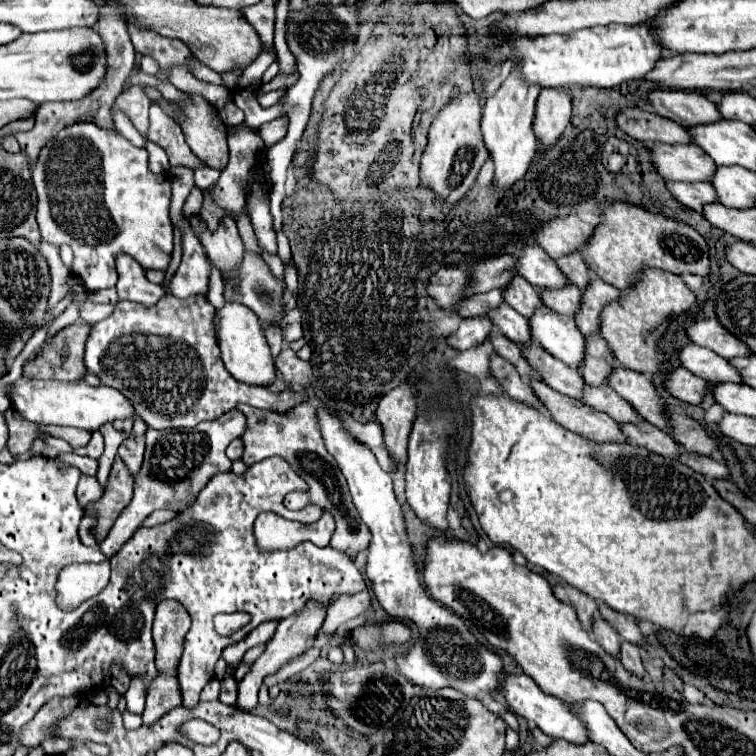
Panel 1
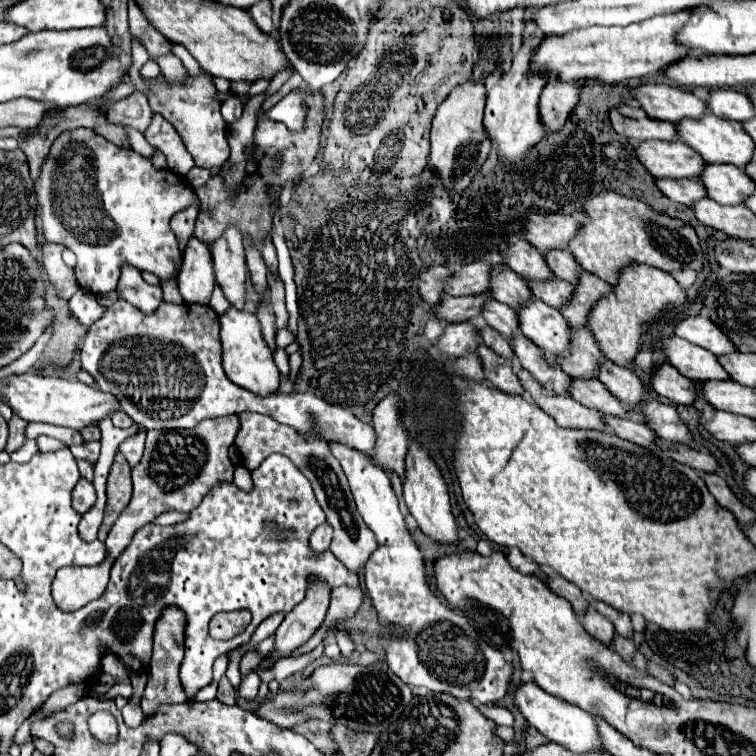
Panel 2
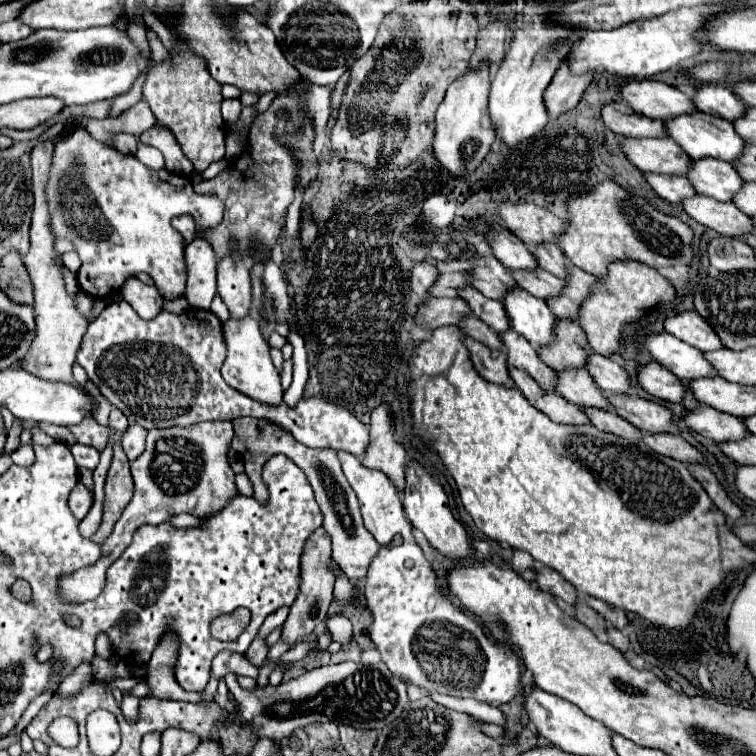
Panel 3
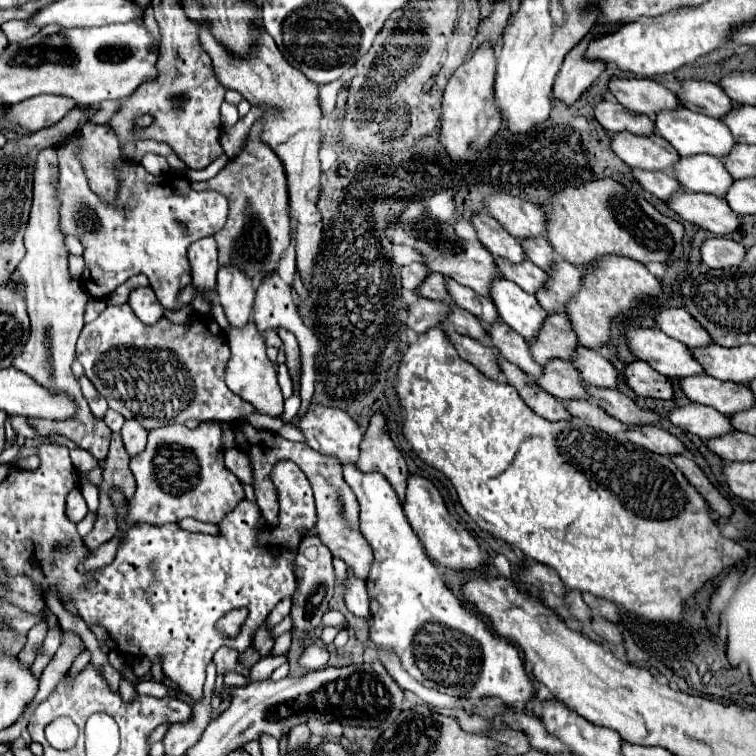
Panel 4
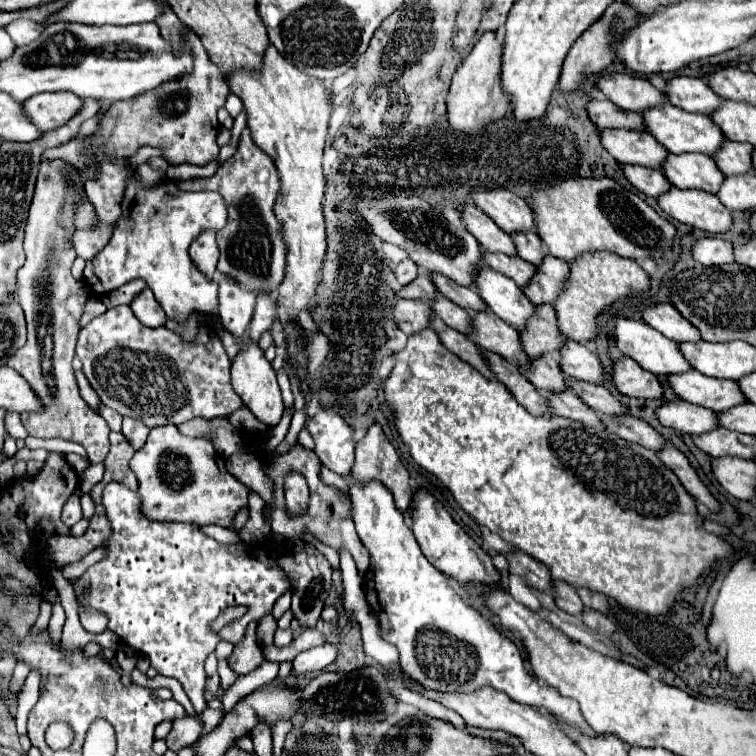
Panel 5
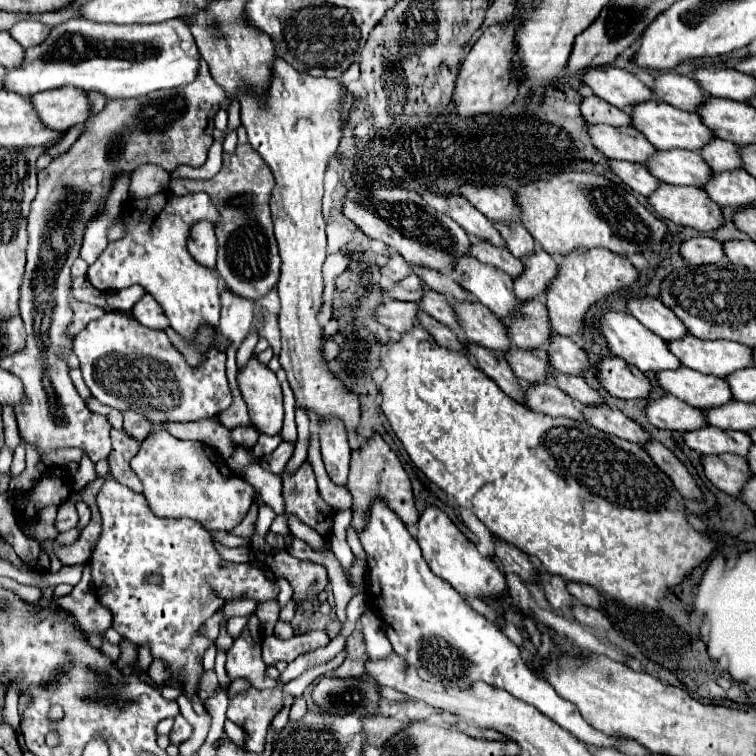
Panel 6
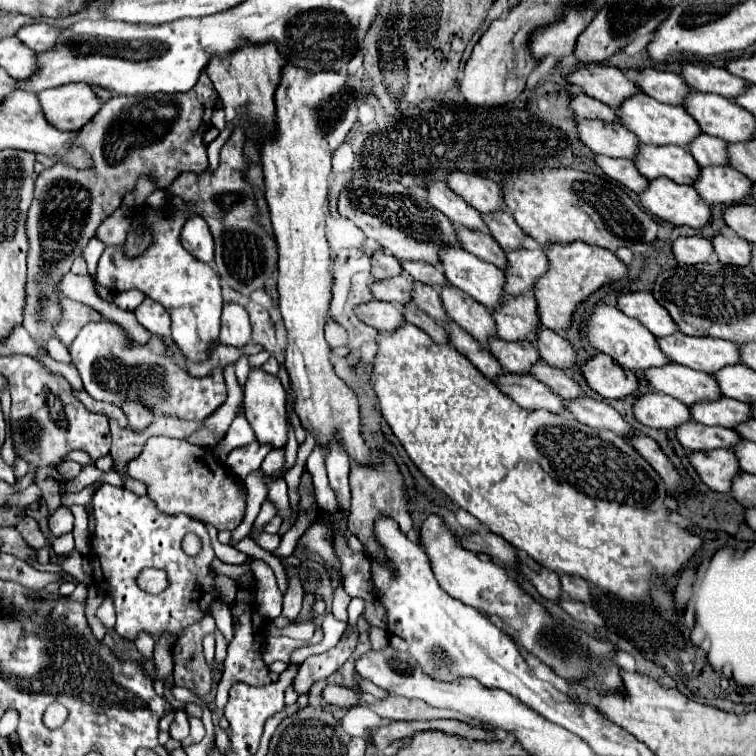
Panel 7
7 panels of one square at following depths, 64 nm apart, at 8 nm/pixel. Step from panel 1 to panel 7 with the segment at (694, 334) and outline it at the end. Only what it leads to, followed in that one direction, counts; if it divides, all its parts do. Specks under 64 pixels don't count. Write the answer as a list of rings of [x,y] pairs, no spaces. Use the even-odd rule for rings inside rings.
[[[632,292],[618,296],[618,308],[626,314],[642,322],[656,338],[664,338],[678,332],[678,324],[668,316],[658,300],[650,292]]]

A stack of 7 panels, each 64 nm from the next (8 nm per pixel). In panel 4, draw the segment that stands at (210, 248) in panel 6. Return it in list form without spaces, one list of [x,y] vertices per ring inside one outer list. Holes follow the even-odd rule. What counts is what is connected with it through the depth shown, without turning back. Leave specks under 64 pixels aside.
[[[210,238],[196,240],[188,246],[188,260],[192,268],[192,284],[196,290],[216,290],[218,250]]]

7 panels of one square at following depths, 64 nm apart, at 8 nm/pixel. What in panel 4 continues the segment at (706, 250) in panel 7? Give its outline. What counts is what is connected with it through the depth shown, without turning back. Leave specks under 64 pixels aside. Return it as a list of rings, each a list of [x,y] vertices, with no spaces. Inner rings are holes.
[[[712,236],[702,244],[702,260],[710,268],[742,266],[746,262],[746,248],[732,238]]]

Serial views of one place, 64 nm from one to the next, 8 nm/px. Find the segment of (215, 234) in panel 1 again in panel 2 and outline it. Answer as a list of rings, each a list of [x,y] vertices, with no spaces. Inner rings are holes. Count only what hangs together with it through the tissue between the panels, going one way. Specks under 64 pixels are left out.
[[[226,228],[224,234],[208,244],[216,282],[222,286],[224,296],[232,306],[244,306],[244,280],[246,280],[246,258],[242,248],[242,234],[236,228]]]

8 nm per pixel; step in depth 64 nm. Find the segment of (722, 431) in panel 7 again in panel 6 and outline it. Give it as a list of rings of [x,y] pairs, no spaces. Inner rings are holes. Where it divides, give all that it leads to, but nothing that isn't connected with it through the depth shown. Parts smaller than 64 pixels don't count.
[[[700,428],[696,432],[686,432],[684,434],[684,442],[688,444],[688,448],[712,456],[712,454],[738,454],[738,456],[746,456],[750,446],[754,444],[750,440],[750,436],[746,432],[734,432],[734,430],[720,430],[720,428]]]

